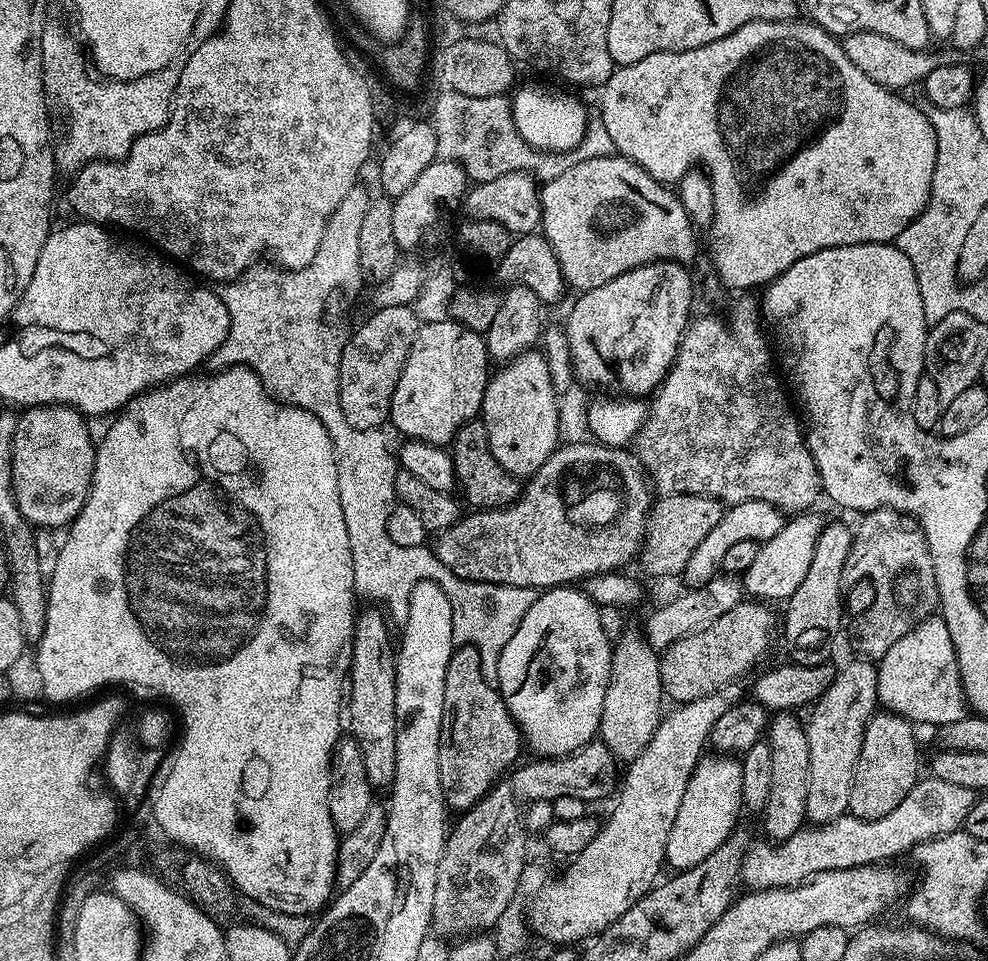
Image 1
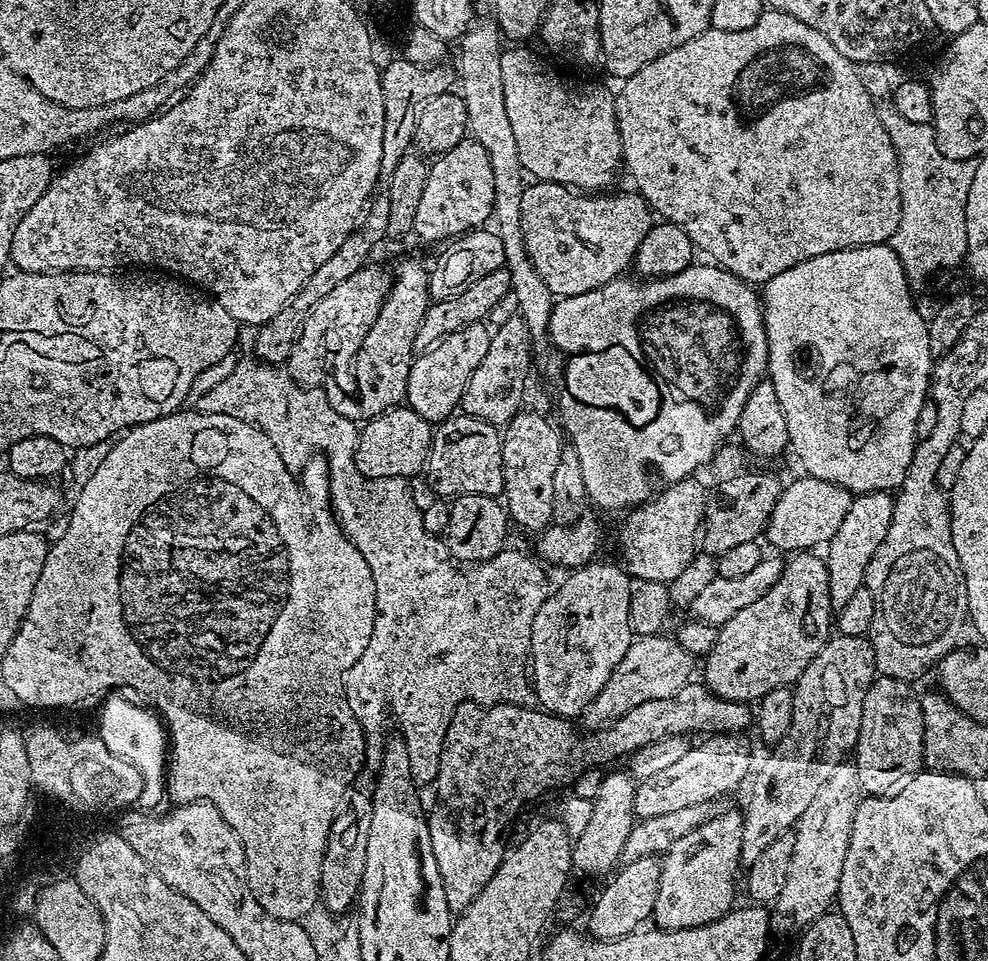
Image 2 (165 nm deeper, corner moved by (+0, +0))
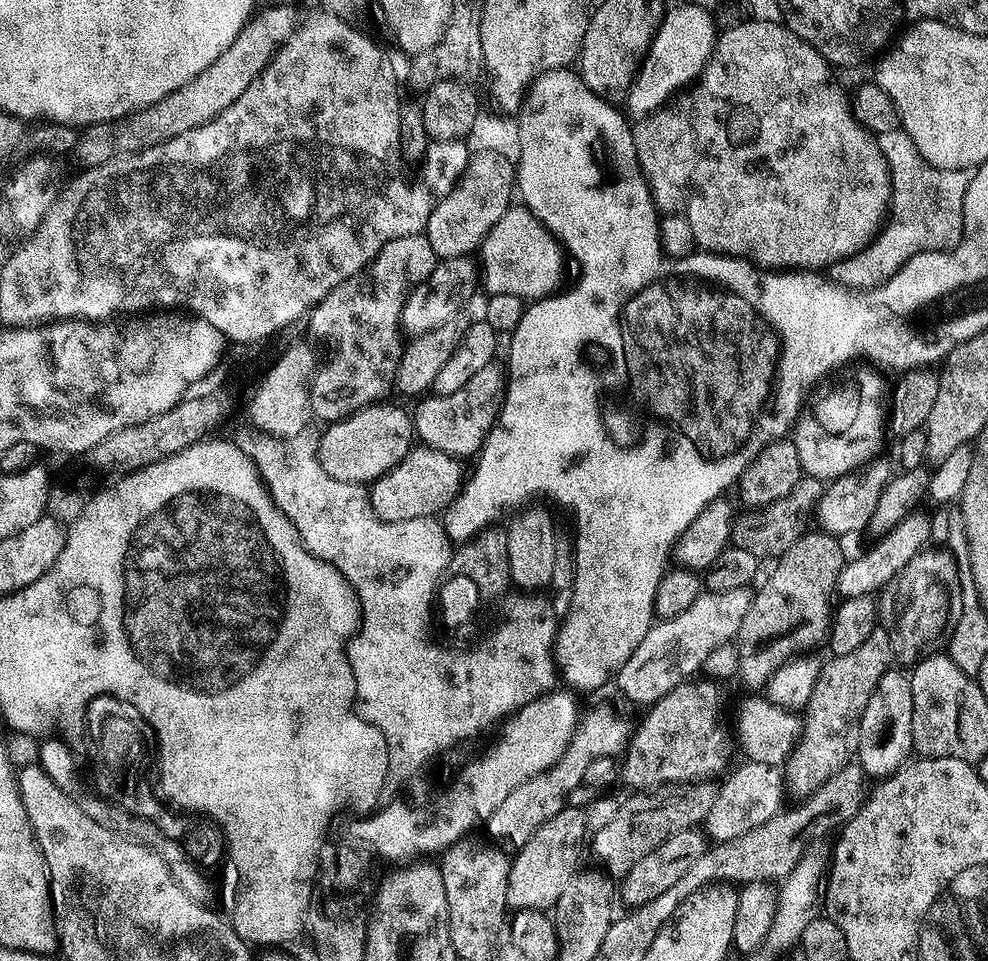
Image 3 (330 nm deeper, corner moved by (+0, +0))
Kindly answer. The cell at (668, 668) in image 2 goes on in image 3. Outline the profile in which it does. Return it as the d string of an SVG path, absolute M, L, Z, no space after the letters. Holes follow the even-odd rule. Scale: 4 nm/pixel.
M596 712L592 713L582 723L577 725L577 730L572 736L572 742L566 754L559 762L548 772L535 776L518 786L518 790L512 790L506 796L506 802L490 814L486 822L488 832L496 840L505 840L506 843L512 844L513 849L526 846L538 830L554 814L558 814L567 805L570 790L584 782L585 770L594 762L595 758L621 755L626 748L628 741L628 730L610 716L604 716ZM585 723L585 724L584 724Z

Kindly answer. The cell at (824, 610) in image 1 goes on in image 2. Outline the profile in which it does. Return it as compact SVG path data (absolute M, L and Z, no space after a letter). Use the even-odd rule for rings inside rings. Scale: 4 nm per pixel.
M868 492L857 495L843 518L842 524L828 541L825 550L825 568L830 582L830 602L833 609L846 606L854 590L865 587L864 574L874 551L885 540L886 530L893 517L893 497L888 492Z

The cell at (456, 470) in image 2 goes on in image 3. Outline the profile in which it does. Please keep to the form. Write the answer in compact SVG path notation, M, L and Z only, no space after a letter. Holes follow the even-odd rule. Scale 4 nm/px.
M413 446L406 458L398 462L398 466L372 481L367 493L372 513L387 524L406 522L410 518L423 516L439 517L447 513L462 487L460 464L461 461L457 457L442 454L442 450Z

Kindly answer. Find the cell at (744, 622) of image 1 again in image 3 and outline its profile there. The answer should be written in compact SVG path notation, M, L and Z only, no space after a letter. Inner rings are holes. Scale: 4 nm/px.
M823 530L805 532L803 536L798 538L798 542L794 542L794 546L790 546L790 550L783 552L773 563L776 565L773 566L768 581L760 589L755 589L750 610L746 610L746 618L742 618L738 637L738 646L741 650L739 675L744 676L746 683L767 685L771 676L788 659L801 650L807 649L804 648L807 644L814 644L818 640L823 641L827 637L828 629L832 626L833 594L838 574L846 562L844 548L840 544L843 543L831 532Z

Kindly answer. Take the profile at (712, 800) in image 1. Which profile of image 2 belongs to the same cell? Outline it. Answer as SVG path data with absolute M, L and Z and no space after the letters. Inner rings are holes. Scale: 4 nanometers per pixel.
M743 811L720 812L705 824L683 833L663 853L658 878L658 898L651 919L665 932L706 926L732 911L736 896L736 868L742 848Z

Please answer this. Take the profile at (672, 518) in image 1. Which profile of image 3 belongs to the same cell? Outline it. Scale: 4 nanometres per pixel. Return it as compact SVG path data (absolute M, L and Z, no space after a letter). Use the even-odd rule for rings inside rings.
M805 475L786 498L769 505L759 514L748 514L745 520L737 519L732 530L732 544L742 550L750 550L750 554L761 558L778 558L783 552L790 550L790 546L794 546L800 536L809 531L811 524L808 523L811 520L813 523L814 513L825 493L825 481L817 476Z

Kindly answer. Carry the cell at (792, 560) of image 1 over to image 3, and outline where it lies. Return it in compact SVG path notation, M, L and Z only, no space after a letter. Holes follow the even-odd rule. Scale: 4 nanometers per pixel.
M748 588L709 592L704 590L697 601L682 614L668 619L657 619L652 629L638 642L638 650L614 677L614 684L632 704L651 706L657 704L674 686L691 680L703 669L706 658L718 650L718 646L735 641L740 635L742 618L750 610L753 593Z

